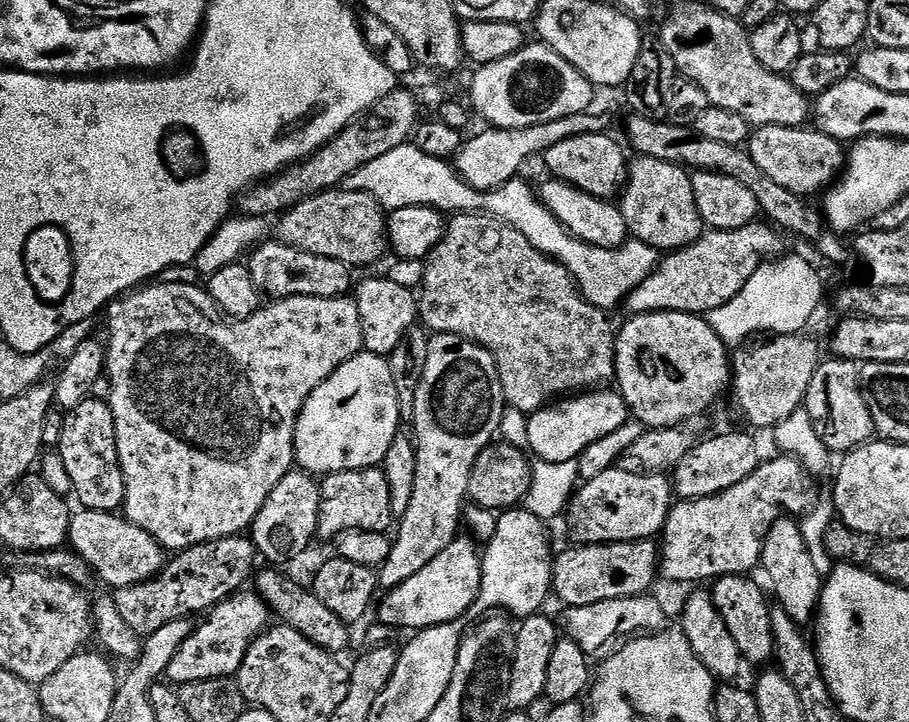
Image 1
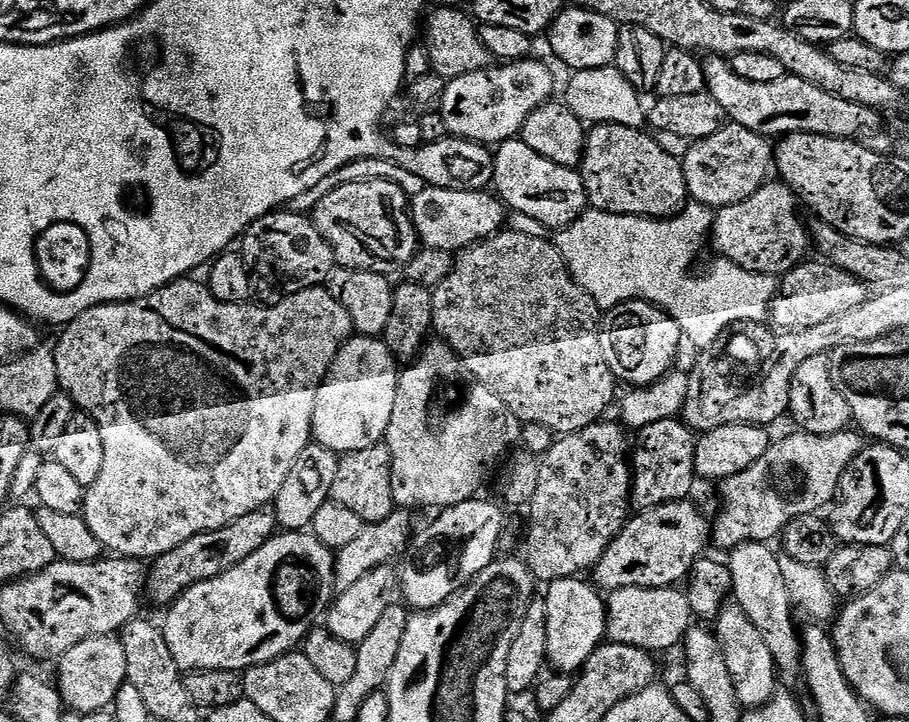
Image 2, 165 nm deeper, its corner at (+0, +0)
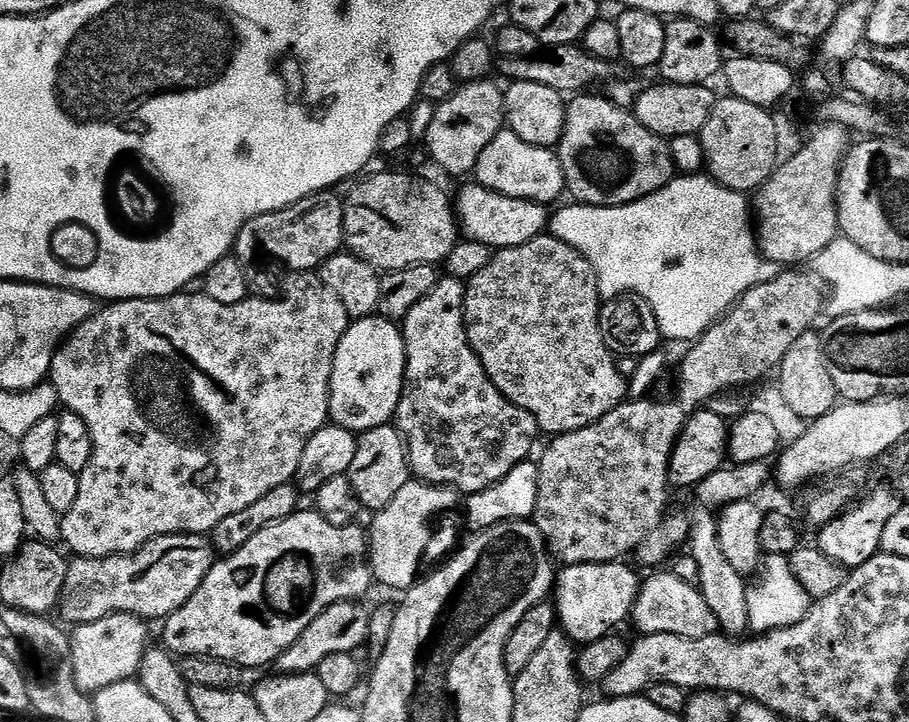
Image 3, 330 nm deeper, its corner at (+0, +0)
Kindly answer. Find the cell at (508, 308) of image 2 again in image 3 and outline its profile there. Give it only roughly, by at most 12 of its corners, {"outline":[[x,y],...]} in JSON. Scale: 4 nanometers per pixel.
{"outline":[[557,236],[467,281],[490,382],[541,433],[628,395],[590,262]]}

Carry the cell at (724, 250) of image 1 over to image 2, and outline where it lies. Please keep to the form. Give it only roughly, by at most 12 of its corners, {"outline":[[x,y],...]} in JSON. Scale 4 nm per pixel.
{"outline":[[765,183],[719,209],[717,257],[780,278],[810,252],[796,193]]}

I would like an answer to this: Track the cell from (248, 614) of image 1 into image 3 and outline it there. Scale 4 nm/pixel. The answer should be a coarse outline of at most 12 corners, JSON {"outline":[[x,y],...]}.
{"outline":[[297,510],[163,621],[177,658],[271,665],[374,584],[356,524]]}

